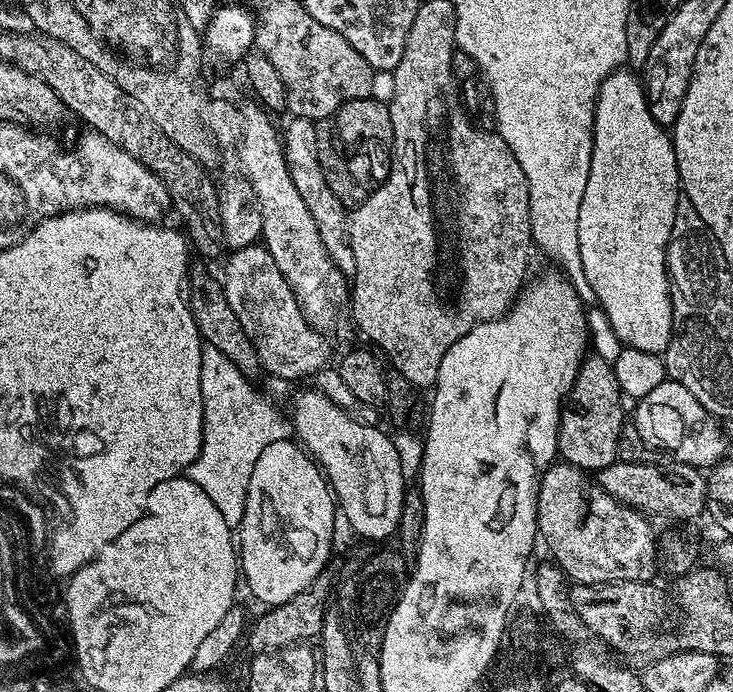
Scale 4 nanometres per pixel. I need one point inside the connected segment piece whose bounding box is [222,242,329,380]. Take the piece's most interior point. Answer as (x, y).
(287, 344)

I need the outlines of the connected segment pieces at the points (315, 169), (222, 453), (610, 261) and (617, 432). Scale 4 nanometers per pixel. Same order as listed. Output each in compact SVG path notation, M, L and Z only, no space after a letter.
M292 116L289 121L289 124L282 128L282 145L290 178L294 178L294 187L298 189L298 194L302 194L302 202L306 202L310 214L314 214L314 222L318 226L320 237L324 240L328 257L335 262L341 272L355 273L354 250L348 245L349 213L342 206L342 202L334 198L330 186L326 186L322 166L318 166L318 138L314 138L316 121L301 116Z
M204 344L202 350L200 381L202 382L202 406L204 407L202 446L198 458L188 467L186 475L195 484L202 486L202 490L206 490L210 502L214 502L214 506L218 506L222 518L226 518L228 527L236 530L239 529L246 510L246 494L250 486L250 474L254 474L254 466L262 455L262 450L266 450L266 446L270 446L270 442L289 439L290 432L286 424L286 429L284 429L284 424L280 421L279 414L272 409L271 402L256 393L256 388L252 385L255 383L249 377L244 376L242 370L238 370L238 366L234 366L234 362L230 362L230 358L226 358L226 354L222 354L222 350L214 350L214 346L209 344Z
M617 70L611 72L602 82L596 93L596 110L592 121L592 157L590 158L590 174L586 178L586 190L582 194L582 206L578 210L578 250L582 254L582 270L586 270L586 282L590 282L590 290L594 290L596 304L610 320L615 334L624 346L634 350L662 354L668 349L672 337L672 293L668 279L668 239L674 226L676 203L682 194L680 175L676 165L676 155L671 135L665 125L654 122L648 109L648 97L644 94L641 77L635 71Z
M595 354L585 355L584 361L576 375L576 381L560 409L560 429L556 435L559 455L565 461L585 470L599 470L616 463L618 459L618 442L624 428L624 408L620 405L622 393L615 378L612 364Z

